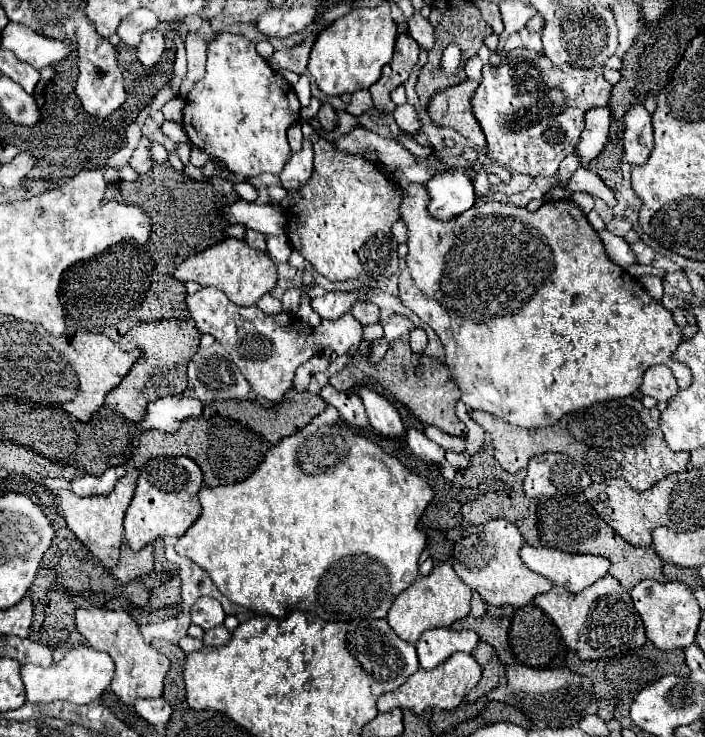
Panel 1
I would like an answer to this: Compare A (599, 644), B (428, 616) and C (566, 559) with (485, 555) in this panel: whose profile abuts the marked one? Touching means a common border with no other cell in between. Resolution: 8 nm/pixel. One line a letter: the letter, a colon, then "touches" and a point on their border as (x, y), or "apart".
A: touches (541, 593)
B: touches (459, 576)
C: touches (534, 570)

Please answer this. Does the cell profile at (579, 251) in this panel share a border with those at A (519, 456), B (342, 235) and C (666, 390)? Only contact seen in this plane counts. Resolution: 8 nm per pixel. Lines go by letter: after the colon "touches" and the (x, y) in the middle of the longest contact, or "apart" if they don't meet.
A: touches (531, 428)
B: touches (400, 203)
C: touches (664, 365)

